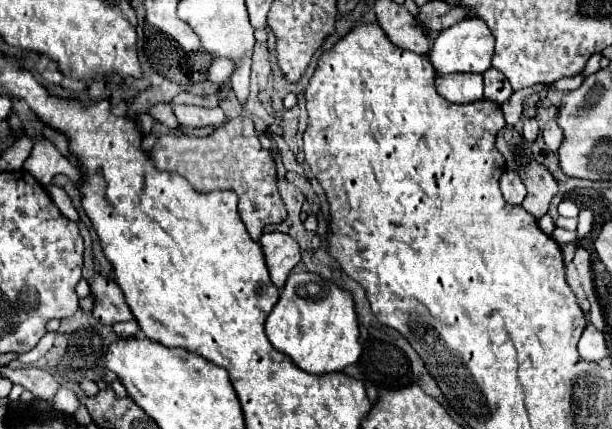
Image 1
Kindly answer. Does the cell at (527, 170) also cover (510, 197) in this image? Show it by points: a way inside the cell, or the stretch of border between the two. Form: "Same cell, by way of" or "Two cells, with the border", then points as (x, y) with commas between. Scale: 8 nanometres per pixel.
Two cells, with the border (506, 170), (517, 173), (525, 184), (527, 194), (521, 206)

